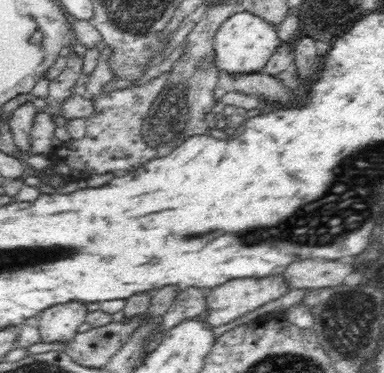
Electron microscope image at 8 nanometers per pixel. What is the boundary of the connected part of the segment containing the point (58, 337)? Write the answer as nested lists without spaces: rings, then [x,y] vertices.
[[[68,302],[48,308],[38,316],[38,329],[42,343],[70,343],[78,333],[78,328],[87,316],[86,304]]]

